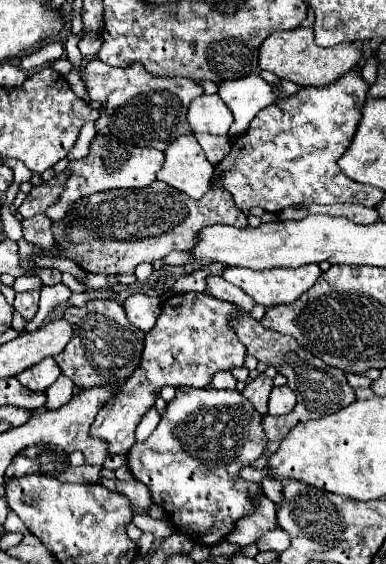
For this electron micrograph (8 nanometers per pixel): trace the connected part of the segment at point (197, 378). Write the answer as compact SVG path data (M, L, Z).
M178 293L164 301L154 329L146 333L138 369L120 387L116 399L100 409L96 421L90 427L90 437L98 437L108 443L108 455L126 453L136 443L136 425L140 417L154 405L156 395L164 385L208 387L216 371L230 371L232 367L244 365L246 347L228 327L232 311L240 309L206 293Z

